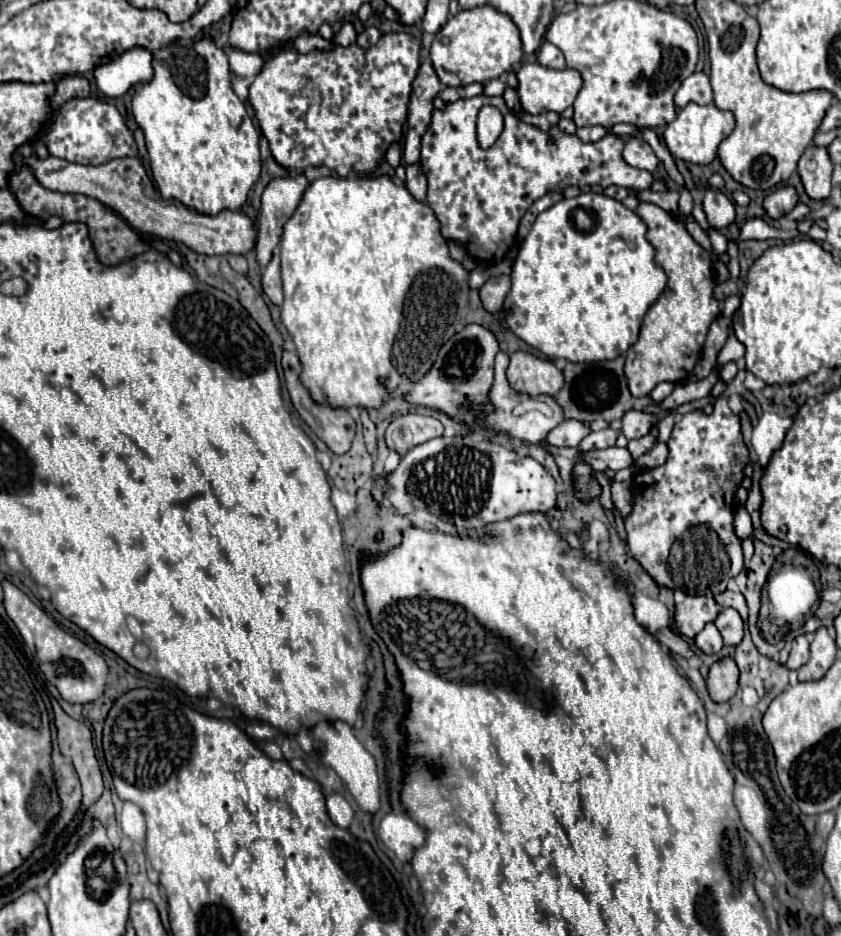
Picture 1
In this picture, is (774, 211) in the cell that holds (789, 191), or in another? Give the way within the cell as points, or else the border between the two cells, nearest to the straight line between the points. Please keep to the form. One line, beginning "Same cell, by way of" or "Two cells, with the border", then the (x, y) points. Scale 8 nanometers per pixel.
Same cell, by way of (771, 202)

